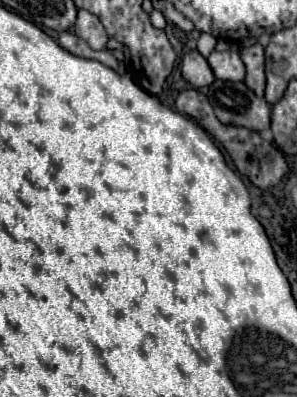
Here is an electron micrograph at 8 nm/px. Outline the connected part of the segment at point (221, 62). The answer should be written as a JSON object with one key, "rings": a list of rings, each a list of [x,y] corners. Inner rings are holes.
{"rings":[[[212,51],[208,55],[208,61],[210,61],[210,67],[216,79],[222,79],[222,81],[242,81],[244,79],[244,63],[238,51],[224,51],[224,53]]]}

